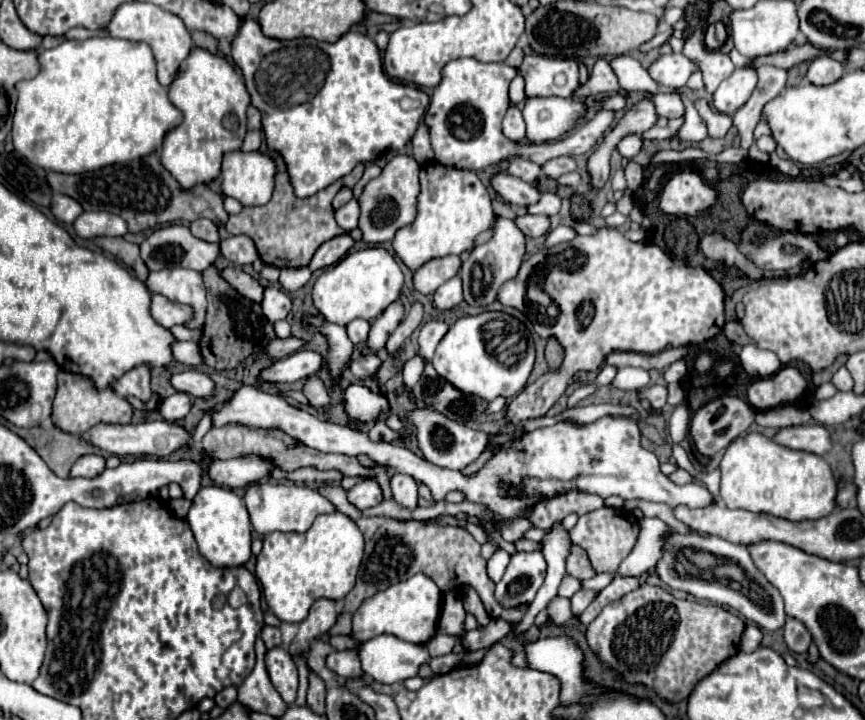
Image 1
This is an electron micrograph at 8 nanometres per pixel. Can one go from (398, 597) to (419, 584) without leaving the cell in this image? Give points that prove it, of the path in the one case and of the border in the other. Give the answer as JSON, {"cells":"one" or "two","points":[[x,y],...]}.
{"cells":"one","points":[[406,588]]}

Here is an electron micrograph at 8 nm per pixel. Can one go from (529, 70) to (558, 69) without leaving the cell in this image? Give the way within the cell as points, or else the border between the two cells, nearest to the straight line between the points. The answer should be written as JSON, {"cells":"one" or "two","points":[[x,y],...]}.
{"cells":"one","points":[[535,75]]}

